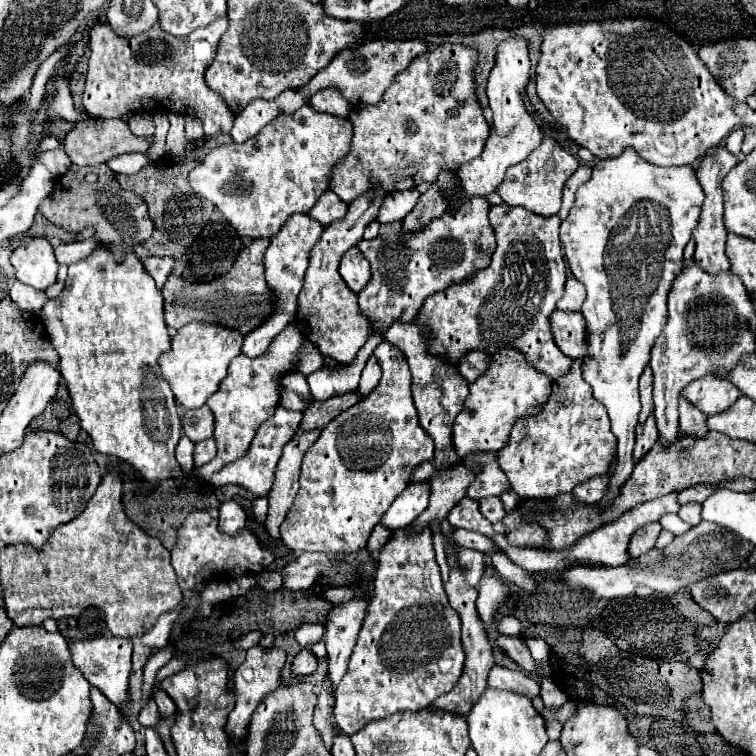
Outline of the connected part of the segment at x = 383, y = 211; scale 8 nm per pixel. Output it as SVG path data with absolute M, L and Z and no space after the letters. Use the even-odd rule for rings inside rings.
M405 189L399 193L389 193L379 209L377 221L379 223L393 223L393 221L401 221L407 213L411 213L411 209L415 209L415 205L419 203L421 193L417 189Z

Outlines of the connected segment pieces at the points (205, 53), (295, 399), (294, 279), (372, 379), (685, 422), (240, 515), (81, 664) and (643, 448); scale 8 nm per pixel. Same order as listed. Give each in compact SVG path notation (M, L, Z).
M221 17L213 21L211 25L193 31L187 37L171 37L171 33L163 31L159 25L151 27L149 31L135 35L131 39L123 39L115 35L109 25L95 25L91 29L91 57L89 57L89 71L87 71L87 81L85 81L85 91L83 91L83 107L91 117L131 117L135 113L167 113L175 111L181 115L195 115L201 119L205 135L215 135L215 133L229 133L235 121L235 115L227 109L225 101L213 93L205 85L205 69L211 65L217 43L221 35L227 31L227 17Z
M285 389L285 393L281 395L281 401L279 401L283 407L287 409L295 409L295 411L305 411L307 409L307 403L297 395L297 393L291 393L289 389Z
M291 215L287 225L283 225L283 229L275 237L271 237L271 243L265 251L263 261L265 261L265 279L275 297L273 311L271 311L271 317L267 317L267 321L263 321L263 325L259 325L251 333L247 333L243 349L241 349L245 355L249 355L249 357L261 355L269 347L271 339L279 331L283 331L287 323L295 321L297 297L299 297L299 291L303 289L303 275L309 265L309 253L315 247L315 243L321 239L321 233L323 233L323 227L319 225L319 221L311 219L309 215Z
M371 355L369 361L367 361L367 365L365 365L365 369L363 369L363 373L361 373L361 381L359 381L359 389L357 389L359 397L361 399L367 397L377 387L379 379L381 379L381 365L379 365L377 357Z
M679 397L679 427L681 433L693 433L699 437L707 431L705 415L695 409L695 405L691 405L691 401L687 401L685 397Z
M233 499L219 507L219 531L227 535L235 535L239 529L245 527L245 521L247 521L245 511Z
M97 637L89 641L69 643L69 651L75 667L85 675L85 679L103 691L103 695L119 709L129 705L129 675L131 675L131 639L119 637Z
M651 413L643 425L637 425L635 449L633 449L635 461L639 461L639 459L651 449L651 445L653 445L657 439L659 439L659 431L657 431L657 427L655 427L655 415Z

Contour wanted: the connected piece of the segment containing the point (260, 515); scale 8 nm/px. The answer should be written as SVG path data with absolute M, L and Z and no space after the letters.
M267 497L257 498L253 501L253 515L257 523L263 523L268 513L268 499Z

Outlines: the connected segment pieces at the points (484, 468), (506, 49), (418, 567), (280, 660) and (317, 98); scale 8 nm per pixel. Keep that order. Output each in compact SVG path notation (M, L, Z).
M471 453L463 459L467 465L479 465L481 471L477 479L469 485L467 497L471 499L483 499L489 495L501 495L503 491L511 489L511 483L507 481L507 475L503 469L495 463L493 453Z
M511 37L507 41L501 41L497 47L495 65L487 79L487 99L493 111L493 125L487 137L487 145L483 147L483 153L475 161L469 161L467 165L459 165L459 169L455 171L465 199L471 199L471 197L487 199L489 195L497 193L499 183L503 183L505 171L511 165L527 159L527 155L543 139L541 127L531 117L531 113L525 109L525 101L523 101L525 87L531 81L529 71L531 71L531 61L529 61L529 51L527 51L527 39Z
M397 529L391 541L379 551L379 569L373 579L373 597L369 601L367 617L359 631L347 673L335 687L333 715L337 725L349 737L363 729L371 719L383 719L407 709L425 709L437 697L449 693L455 687L465 661L461 647L461 619L447 601L439 565L435 561L431 531L411 537L405 529Z
M259 645L247 649L247 659L245 663L235 671L233 675L233 695L235 695L235 707L229 713L229 721L227 721L227 735L231 739L231 743L235 747L239 747L243 743L243 739L247 737L247 727L251 721L253 711L259 707L259 703L263 701L263 697L267 697L269 693L273 693L281 683L279 683L279 675L286 661L286 654L281 649L263 649Z
M323 89L323 91L315 93L311 97L309 105L315 111L337 115L337 117L347 117L351 113L351 105L341 97L341 93L337 89Z

